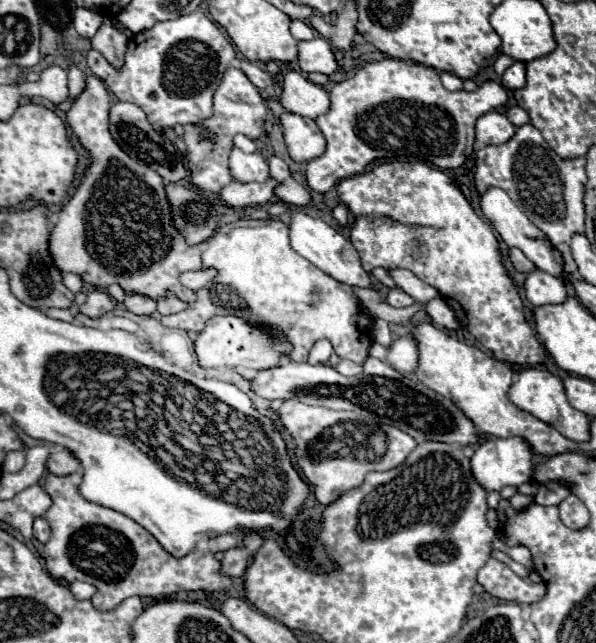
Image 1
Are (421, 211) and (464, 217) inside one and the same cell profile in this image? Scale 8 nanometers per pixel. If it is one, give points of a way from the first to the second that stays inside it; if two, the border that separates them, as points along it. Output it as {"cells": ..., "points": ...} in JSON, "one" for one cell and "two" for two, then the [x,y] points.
{"cells":"one","points":[[442,213]]}

